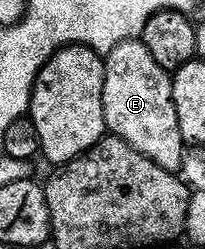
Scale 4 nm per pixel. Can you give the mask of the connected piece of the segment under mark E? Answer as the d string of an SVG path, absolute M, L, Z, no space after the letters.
M140 38L128 39L119 45L115 45L115 49L111 49L104 56L105 76L103 77L103 117L108 134L117 135L123 141L127 141L127 145L131 145L131 149L139 149L139 153L143 153L143 157L151 157L151 161L155 161L155 165L159 165L167 171L174 173L180 172L181 161L187 154L187 144L181 138L179 133L179 121L175 117L175 101L171 101L171 75L165 68L159 65L159 61L155 61L155 57L151 57L151 53L147 53L147 45L143 45Z

